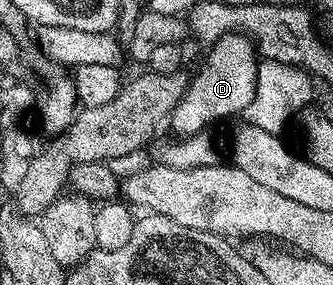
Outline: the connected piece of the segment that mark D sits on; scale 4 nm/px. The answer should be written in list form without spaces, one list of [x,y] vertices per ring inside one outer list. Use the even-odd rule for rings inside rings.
[[[230,33],[218,39],[207,52],[202,68],[191,77],[185,94],[170,116],[170,128],[175,135],[198,134],[222,118],[239,115],[255,97],[259,61],[253,40],[245,33]]]

